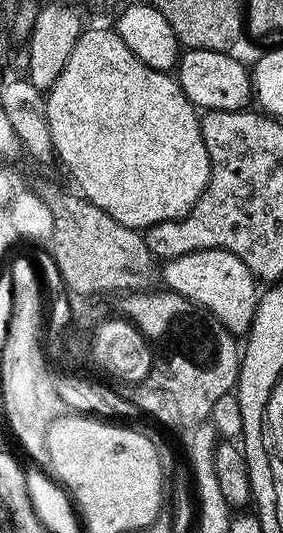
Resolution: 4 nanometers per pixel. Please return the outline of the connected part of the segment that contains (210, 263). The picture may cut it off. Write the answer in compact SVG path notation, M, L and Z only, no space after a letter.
M206 249L174 257L161 265L160 278L169 291L206 310L233 335L244 336L250 331L260 288L251 270L236 254L222 249Z

